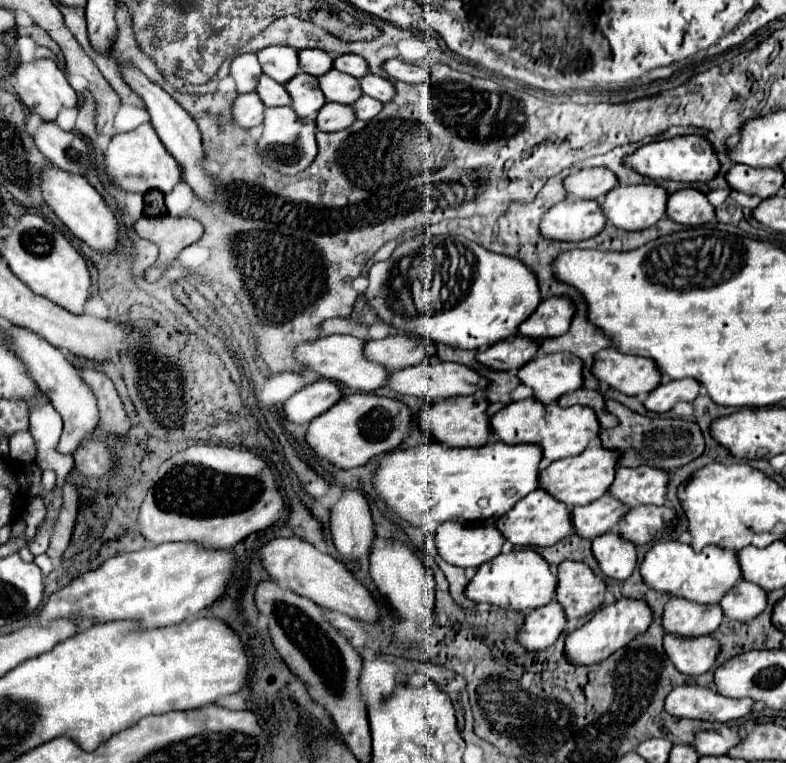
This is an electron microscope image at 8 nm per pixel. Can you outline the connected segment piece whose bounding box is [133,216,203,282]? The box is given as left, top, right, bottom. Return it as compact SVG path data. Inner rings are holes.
M143 216L141 220L135 222L133 230L137 232L139 238L159 246L157 262L143 272L143 278L147 282L159 280L163 270L175 260L175 256L203 236L203 224L199 220L173 216L155 216L155 218Z

